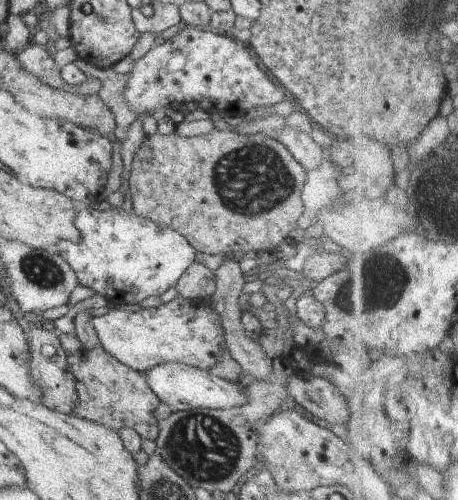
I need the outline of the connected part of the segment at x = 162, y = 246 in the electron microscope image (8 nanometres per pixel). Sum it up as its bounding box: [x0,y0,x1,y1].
[55,205,199,304]

